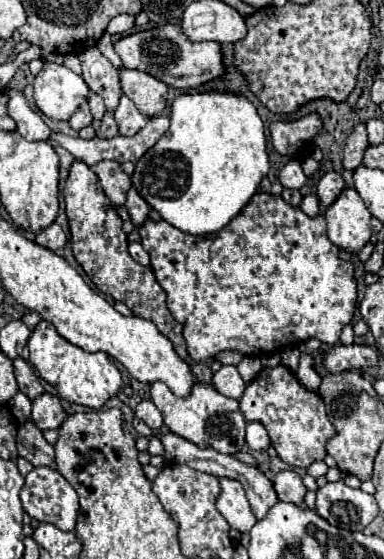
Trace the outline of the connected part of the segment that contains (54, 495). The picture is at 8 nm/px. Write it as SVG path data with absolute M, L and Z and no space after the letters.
M47 466L33 468L25 476L25 486L21 490L21 502L23 502L25 512L39 522L55 524L55 526L59 526L59 530L75 528L77 514L79 514L79 498L77 498L77 492L73 490L73 486L57 470L51 470Z

